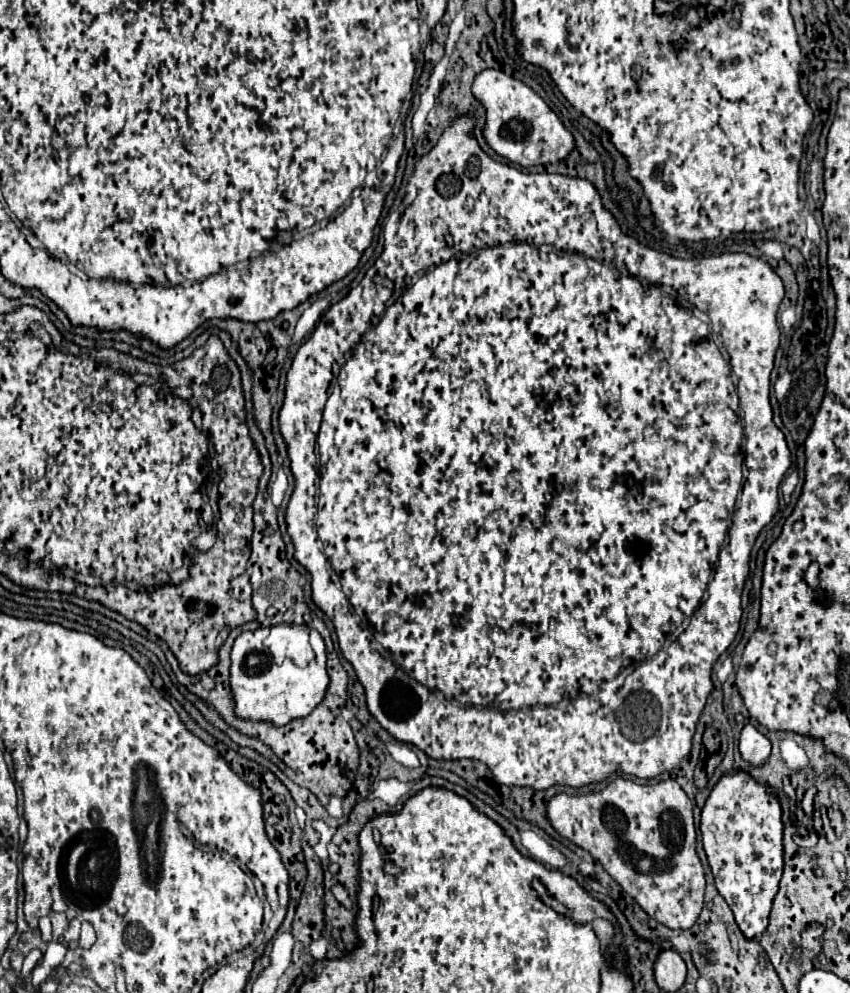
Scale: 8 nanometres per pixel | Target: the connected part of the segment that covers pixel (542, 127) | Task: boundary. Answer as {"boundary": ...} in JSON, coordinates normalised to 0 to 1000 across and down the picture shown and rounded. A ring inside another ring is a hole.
{"boundary":[[[569,70],[558,79],[555,95],[572,109],[567,137],[586,157],[612,167],[640,167],[664,161],[675,151],[673,135],[664,129],[645,105],[616,83],[595,77],[591,70]]]}

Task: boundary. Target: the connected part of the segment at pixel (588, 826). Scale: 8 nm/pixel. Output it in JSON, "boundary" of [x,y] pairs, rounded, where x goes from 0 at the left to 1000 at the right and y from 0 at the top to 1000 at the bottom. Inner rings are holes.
{"boundary":[[[727,781],[711,796],[668,802],[654,800],[642,810],[642,822],[649,834],[675,848],[678,852],[692,856],[701,868],[753,910],[753,914],[776,931],[791,937],[809,937],[821,926],[828,912],[828,874],[819,860],[819,834],[814,824],[814,808],[807,798],[793,785],[779,785],[774,790],[746,790]]]}

